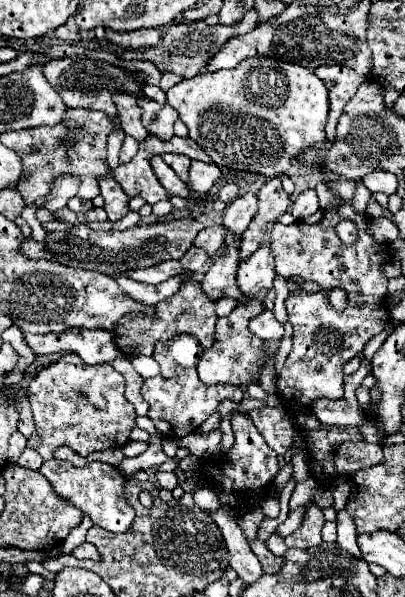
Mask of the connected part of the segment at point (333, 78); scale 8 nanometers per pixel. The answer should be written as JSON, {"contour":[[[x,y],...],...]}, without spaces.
{"contour":[[[320,67],[320,69],[314,69],[314,73],[324,81],[328,89],[330,111],[328,111],[328,123],[326,123],[326,141],[332,143],[336,135],[340,111],[344,109],[346,101],[354,97],[356,89],[364,79],[356,75],[356,71],[350,67]]]}

